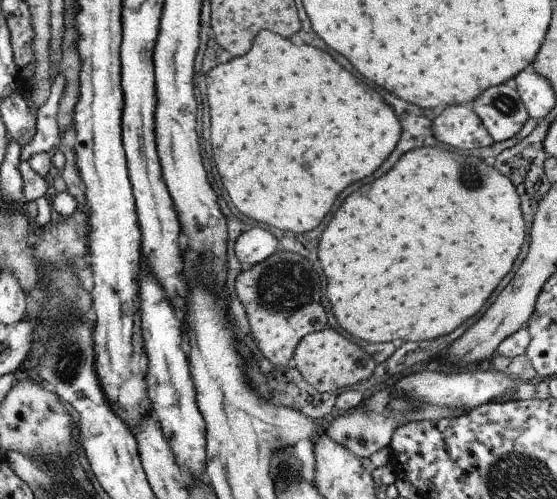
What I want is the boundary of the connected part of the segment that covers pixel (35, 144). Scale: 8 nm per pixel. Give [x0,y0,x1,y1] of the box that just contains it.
[20,72,65,162]

